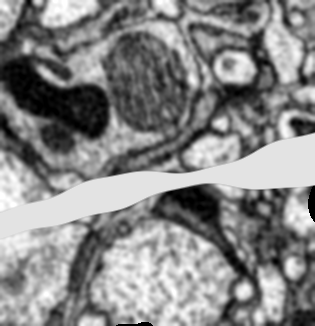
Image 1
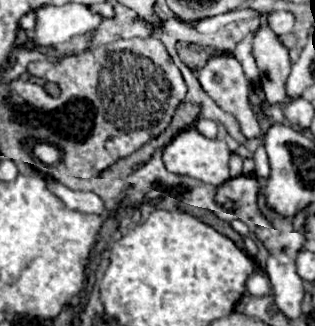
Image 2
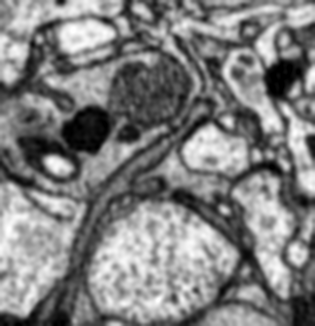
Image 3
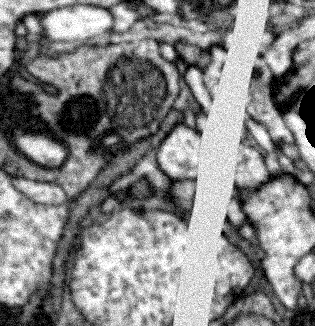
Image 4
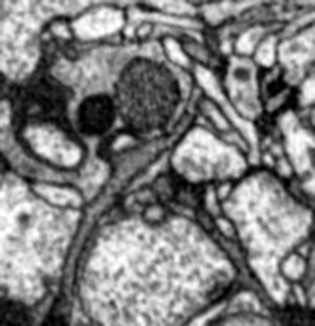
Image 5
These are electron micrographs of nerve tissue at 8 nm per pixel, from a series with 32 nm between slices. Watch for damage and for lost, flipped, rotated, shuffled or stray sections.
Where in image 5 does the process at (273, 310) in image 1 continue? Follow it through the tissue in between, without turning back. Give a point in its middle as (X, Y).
(271, 223)

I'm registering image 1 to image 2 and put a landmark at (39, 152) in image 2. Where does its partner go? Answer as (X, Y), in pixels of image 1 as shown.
(50, 136)

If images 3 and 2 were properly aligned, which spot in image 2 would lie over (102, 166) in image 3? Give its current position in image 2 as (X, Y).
(82, 170)

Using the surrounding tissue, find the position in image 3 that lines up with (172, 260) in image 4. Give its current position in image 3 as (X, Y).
(189, 253)

